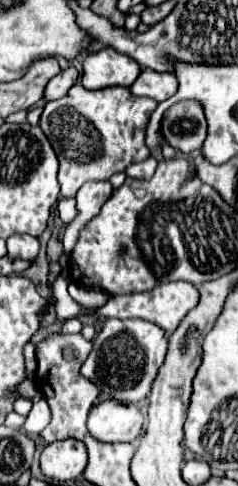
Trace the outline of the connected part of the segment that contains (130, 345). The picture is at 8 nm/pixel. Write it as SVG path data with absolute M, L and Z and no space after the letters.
M116 320L104 322L100 334L94 340L94 348L86 362L82 364L82 374L94 382L102 392L110 394L118 402L140 402L150 394L150 386L156 378L158 368L164 362L168 346L168 334L146 320Z

